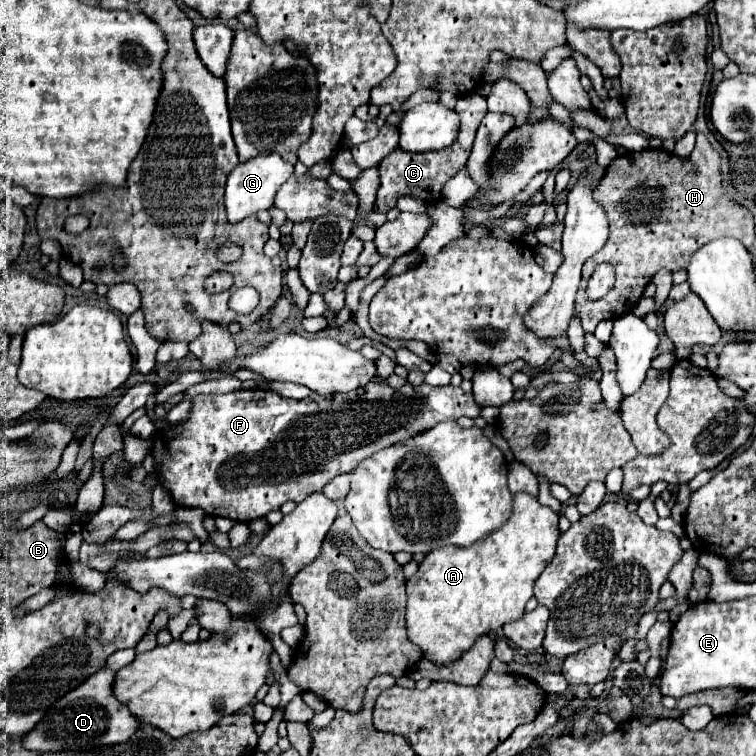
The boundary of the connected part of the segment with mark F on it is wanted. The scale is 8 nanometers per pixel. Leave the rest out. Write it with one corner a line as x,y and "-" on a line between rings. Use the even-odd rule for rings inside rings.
369,381
361,391
371,395
371,401
357,401
349,393
333,393
321,397
311,393
307,399
287,399
273,391
263,389
239,389
227,395
197,395
191,403
189,419
165,425
155,431
151,455
155,473
159,473
161,485
171,493
171,499
179,507
203,509
211,517
227,517
233,521
253,521
277,511
287,501
303,501
309,493
321,491
333,477
351,473
365,457
393,443
405,441
431,429
433,425
461,415
475,419
481,407
475,403
473,393
465,393
461,387
433,387
429,383
411,385
409,381
401,389
393,389
379,381

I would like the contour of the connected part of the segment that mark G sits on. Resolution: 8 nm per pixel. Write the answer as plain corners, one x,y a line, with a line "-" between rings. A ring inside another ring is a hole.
279,153
269,155
257,155
251,157
251,161
239,163
227,177
227,189
225,189
225,207
227,207
227,219
229,223
243,221
245,217
269,209
273,205
273,197
281,183
285,183
293,175
293,165
285,161

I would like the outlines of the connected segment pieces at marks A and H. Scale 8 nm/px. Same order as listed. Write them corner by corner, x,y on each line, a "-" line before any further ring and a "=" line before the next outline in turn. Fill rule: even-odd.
515,493
513,495
513,505
511,505
511,515
509,519
505,521
505,525
501,529
495,529
493,533
489,533
489,537
473,543
471,547
455,547
455,545
445,545
441,549
433,549
429,553
425,553
425,559
419,563
419,569
417,573
407,579
407,613
405,613
405,619
407,619
407,635
409,635
409,641
413,641
417,647
421,647
421,651
425,653
425,659
433,661
433,663
451,663
455,659
461,657
461,653
465,653
465,649
469,649
469,645
473,645
473,641
483,635
483,633
491,633
491,631
497,631
501,629
505,623
509,621
517,621
521,615
523,615
523,609
525,609
525,603
533,597
533,583
535,579
543,573
543,569
547,567
547,563
553,559
555,555
555,547
557,547
557,539
559,539
559,527
557,527
557,521
559,521
559,515
553,513
549,507
543,507
537,497
529,495
529,493
=
699,133
697,135
697,145
689,157
679,157
675,153
669,153
665,149
645,149
637,153
627,153
619,155
617,159
611,161
611,165
605,171
605,177
601,179
599,187
595,189
595,201
605,209
605,215
609,219
609,239
605,247
595,253
593,257
583,263
583,279
577,291
575,307
581,313
581,325
585,331
595,331
597,323
603,319
617,319
623,313
633,311
637,301
643,295
645,285
651,281
651,277
659,269
685,269
689,263
689,257
693,251
697,251
701,245
719,239
719,237
737,237
745,247
751,247
755,239
755,223
753,223
753,213
743,207
741,203
733,201
723,187
723,173
721,173
721,155
711,147
709,139
-
609,263
615,269
615,285
613,289
597,301
591,301
587,297
587,283
597,265

